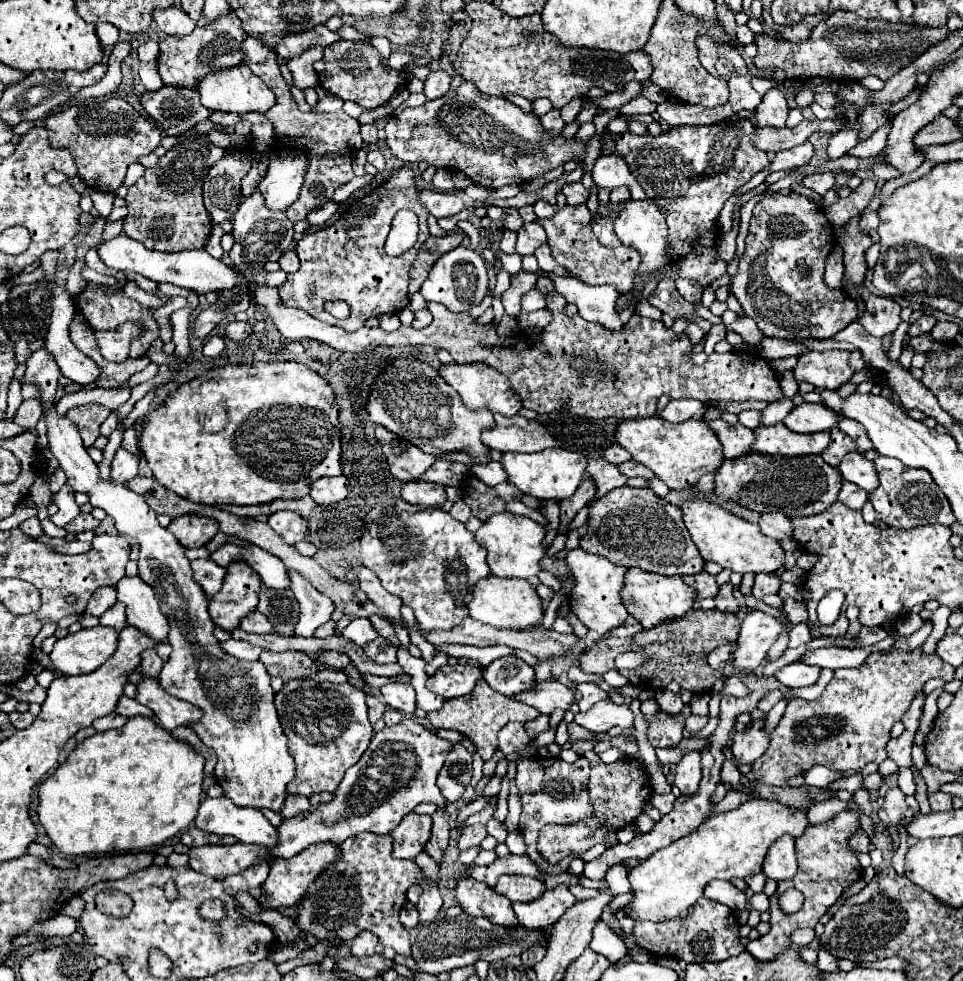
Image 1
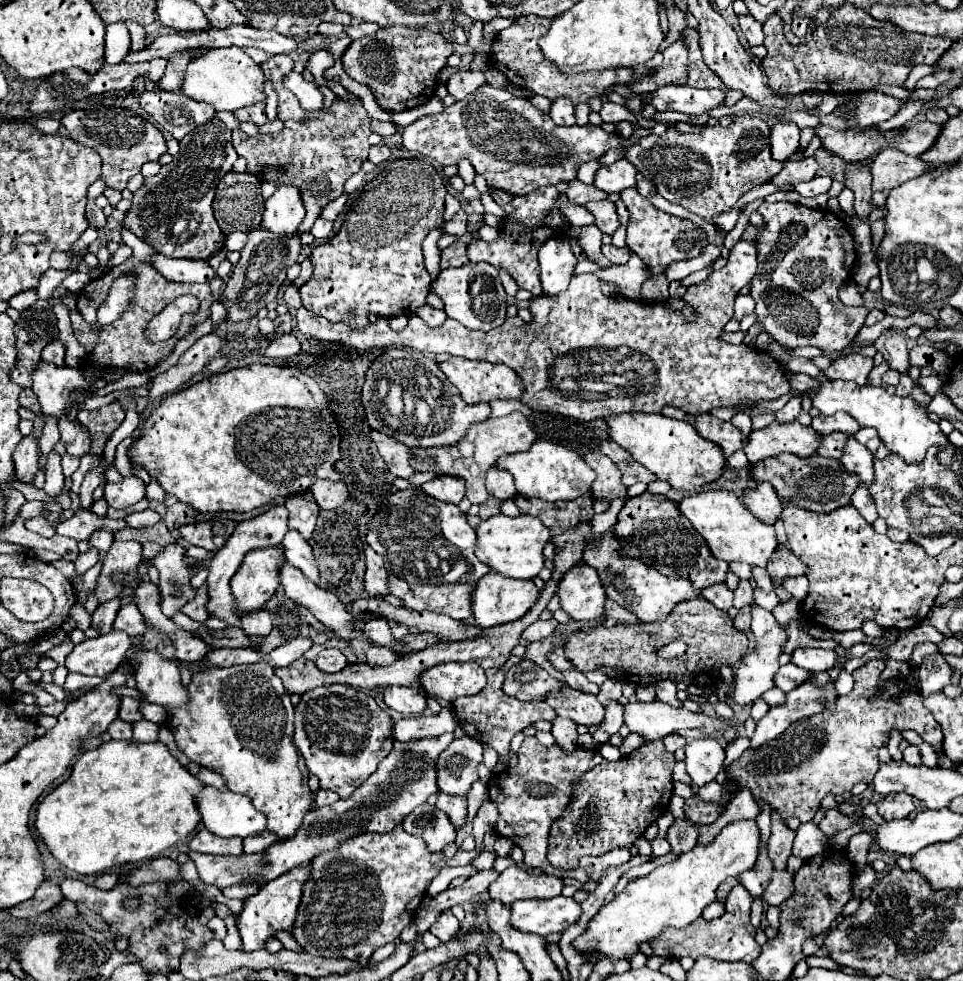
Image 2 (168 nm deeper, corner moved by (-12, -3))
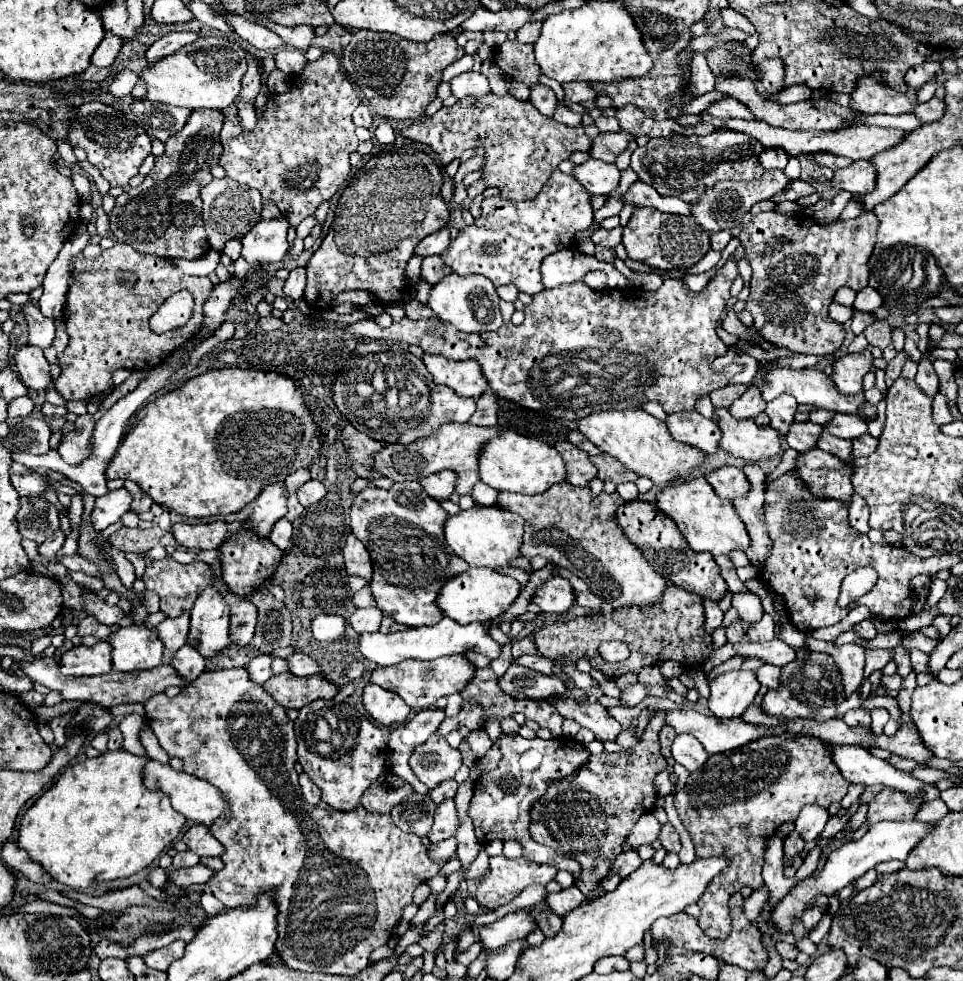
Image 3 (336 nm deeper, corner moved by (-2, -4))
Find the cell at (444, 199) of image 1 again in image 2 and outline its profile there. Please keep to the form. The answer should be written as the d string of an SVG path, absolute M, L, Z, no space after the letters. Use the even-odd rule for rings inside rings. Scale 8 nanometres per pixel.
M459 209L455 213L455 217L443 225L443 233L451 233L451 235L461 237L465 231L467 231L467 213L463 209Z

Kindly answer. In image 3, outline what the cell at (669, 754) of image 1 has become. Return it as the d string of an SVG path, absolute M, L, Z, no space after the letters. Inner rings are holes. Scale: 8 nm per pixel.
M663 710L657 712L653 716L653 720L649 722L649 726L645 728L641 740L637 742L637 752L633 754L591 754L589 760L575 770L575 774L561 778L557 782L553 782L545 796L541 796L533 808L531 808L531 824L529 824L529 832L533 836L535 842L553 848L557 854L573 858L581 864L581 870L585 874L577 876L577 888L583 894L589 894L599 880L609 872L611 862L615 860L615 856L623 850L621 844L625 842L625 838L629 836L631 828L635 826L635 822L639 820L639 816L651 812L655 800L657 800L657 792L655 792L655 784L653 778L667 768L667 760L661 754L661 746L659 746L659 730L665 726L663 722Z

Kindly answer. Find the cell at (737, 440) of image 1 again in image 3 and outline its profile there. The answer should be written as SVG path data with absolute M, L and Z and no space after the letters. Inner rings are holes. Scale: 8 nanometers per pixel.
M697 412L669 414L665 424L667 424L667 430L671 432L671 436L683 444L695 446L707 454L713 454L719 448L717 424Z

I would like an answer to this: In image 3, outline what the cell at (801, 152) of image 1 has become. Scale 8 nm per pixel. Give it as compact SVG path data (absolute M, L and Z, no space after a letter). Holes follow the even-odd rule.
M767 170L759 180L749 180L749 182L735 182L735 180L723 180L715 182L703 192L703 198L695 204L689 206L691 216L709 232L721 232L721 230L731 230L733 226L741 224L743 216L753 208L753 204L771 198L773 194L785 190L785 186L791 180L785 176L783 170Z

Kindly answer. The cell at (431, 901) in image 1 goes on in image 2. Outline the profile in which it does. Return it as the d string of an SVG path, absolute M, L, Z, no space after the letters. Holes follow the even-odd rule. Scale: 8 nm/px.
M447 909L445 913L441 913L441 917L437 917L437 921L433 923L433 929L429 929L439 941L449 941L457 935L459 931L459 921L455 919L455 915Z

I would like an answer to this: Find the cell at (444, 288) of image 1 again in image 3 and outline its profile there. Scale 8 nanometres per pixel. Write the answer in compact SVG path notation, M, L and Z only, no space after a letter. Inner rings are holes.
M449 274L437 286L433 286L429 296L429 308L445 322L451 322L461 332L487 332L499 330L503 324L499 312L499 296L491 282L483 276L457 276Z

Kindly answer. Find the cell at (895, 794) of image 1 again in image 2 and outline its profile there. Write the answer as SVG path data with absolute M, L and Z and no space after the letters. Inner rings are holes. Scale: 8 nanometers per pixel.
M891 793L879 805L879 815L889 819L905 819L911 811L915 811L915 803L907 793Z

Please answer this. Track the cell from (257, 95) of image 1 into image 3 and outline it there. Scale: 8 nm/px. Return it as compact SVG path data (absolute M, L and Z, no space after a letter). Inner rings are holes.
M203 36L193 44L183 46L175 54L145 66L139 80L147 86L147 98L151 102L163 102L171 106L195 108L227 108L239 96L241 78L247 70L245 50L227 36Z

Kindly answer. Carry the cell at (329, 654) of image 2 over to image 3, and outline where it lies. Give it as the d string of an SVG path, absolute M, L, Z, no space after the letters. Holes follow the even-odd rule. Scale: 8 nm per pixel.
M295 652L293 656L287 658L289 662L289 672L299 676L299 678L305 678L305 676L313 676L319 672L319 666L315 660L311 660L307 654L303 652Z

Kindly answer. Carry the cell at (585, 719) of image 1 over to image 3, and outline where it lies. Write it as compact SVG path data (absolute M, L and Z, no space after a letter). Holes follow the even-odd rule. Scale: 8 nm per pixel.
M693 708L667 710L667 724L671 724L677 734L685 732L695 736L707 754L735 750L737 746L745 746L747 742L755 742L763 736L773 736L773 730L767 726L747 724L741 718L717 720L715 716L701 714Z

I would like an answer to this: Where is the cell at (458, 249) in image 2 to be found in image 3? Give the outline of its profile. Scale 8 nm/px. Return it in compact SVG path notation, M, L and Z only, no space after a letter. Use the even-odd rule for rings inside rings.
M427 256L421 264L421 278L423 282L429 282L431 286L435 286L437 282L441 282L447 274L451 274L451 268L443 266L439 256Z

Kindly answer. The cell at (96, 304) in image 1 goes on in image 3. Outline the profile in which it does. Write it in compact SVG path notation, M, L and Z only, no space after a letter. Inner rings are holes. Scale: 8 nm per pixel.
M115 244L103 250L99 258L77 256L73 260L73 272L77 278L71 282L67 292L67 304L63 308L63 322L69 334L69 346L59 354L61 376L55 382L57 392L67 400L85 400L95 394L111 390L113 372L119 368L127 370L151 370L163 364L199 326L203 320L203 302L207 300L213 284L209 278L183 274L173 266L169 258L151 254L139 254L127 244ZM119 270L133 272L137 276L135 286L125 286L115 280ZM187 290L193 294L195 308L191 320L165 334L155 334L149 328L149 318L157 308L175 292Z

